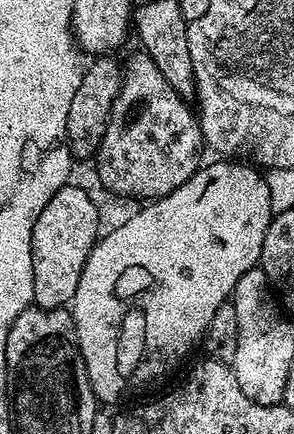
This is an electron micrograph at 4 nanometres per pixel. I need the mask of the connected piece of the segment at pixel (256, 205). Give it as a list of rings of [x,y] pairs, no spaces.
[[[216,161],[201,166],[195,171],[178,189],[174,189],[169,195],[164,195],[161,199],[153,199],[141,211],[136,211],[125,223],[120,223],[112,232],[101,234],[92,246],[90,257],[82,269],[82,277],[78,281],[78,289],[74,293],[70,310],[72,320],[76,322],[76,340],[80,346],[80,352],[86,365],[88,380],[92,386],[92,392],[96,395],[101,404],[112,403],[115,399],[120,399],[128,391],[128,386],[132,383],[132,375],[145,375],[148,379],[156,379],[159,375],[164,375],[179,359],[184,359],[188,355],[188,350],[192,346],[199,344],[204,338],[206,329],[210,321],[214,318],[214,313],[231,296],[232,291],[238,285],[238,277],[246,273],[250,268],[257,266],[262,253],[262,241],[266,237],[266,229],[270,225],[274,212],[270,209],[270,192],[266,190],[266,181],[263,174],[255,166],[244,161]]]

